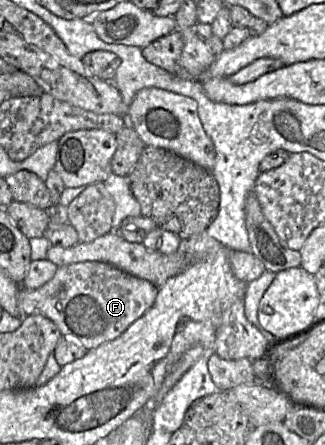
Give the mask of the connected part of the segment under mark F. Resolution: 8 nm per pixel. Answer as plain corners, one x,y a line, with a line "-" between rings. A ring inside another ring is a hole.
85,261
58,267
54,277
37,289
29,290
21,287
18,294
18,307
22,316
42,315
52,320
62,336
70,337
90,350
116,339
144,315
154,304
158,289
159,287
151,282
128,274
108,263

